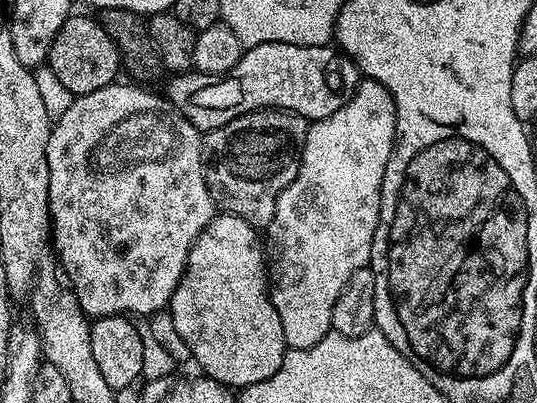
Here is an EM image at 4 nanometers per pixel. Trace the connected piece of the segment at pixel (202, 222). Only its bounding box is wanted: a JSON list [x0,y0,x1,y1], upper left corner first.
[47,84,217,320]

